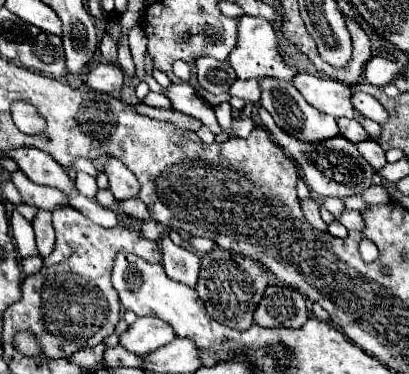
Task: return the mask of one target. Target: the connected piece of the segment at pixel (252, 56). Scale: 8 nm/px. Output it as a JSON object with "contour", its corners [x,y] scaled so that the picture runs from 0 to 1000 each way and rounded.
{"contour":[[[592,43],[587,48],[587,107],[582,123],[562,139],[557,166],[577,187],[577,203],[587,214],[611,214],[611,209],[680,209],[680,214],[709,214],[724,187],[699,176],[680,139],[680,102],[665,75],[665,64],[650,48],[636,43]]]}

